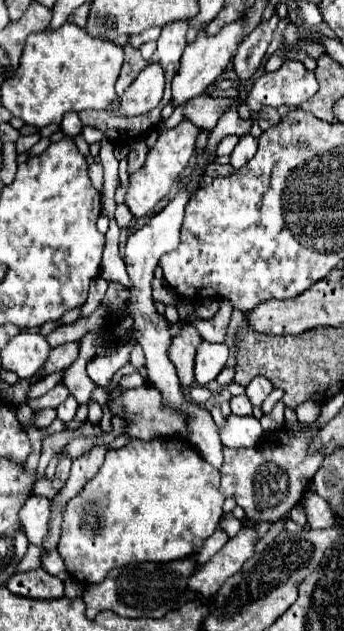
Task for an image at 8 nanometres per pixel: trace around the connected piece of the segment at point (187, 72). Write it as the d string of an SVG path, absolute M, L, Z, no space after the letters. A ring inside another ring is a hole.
M244 21L226 25L216 37L208 37L204 31L198 33L198 39L186 47L182 61L180 61L180 69L176 71L176 75L172 79L172 105L174 107L202 95L206 91L206 87L214 85L218 81L218 77L224 75L232 55L236 53L238 39L242 37L242 33L244 33Z

